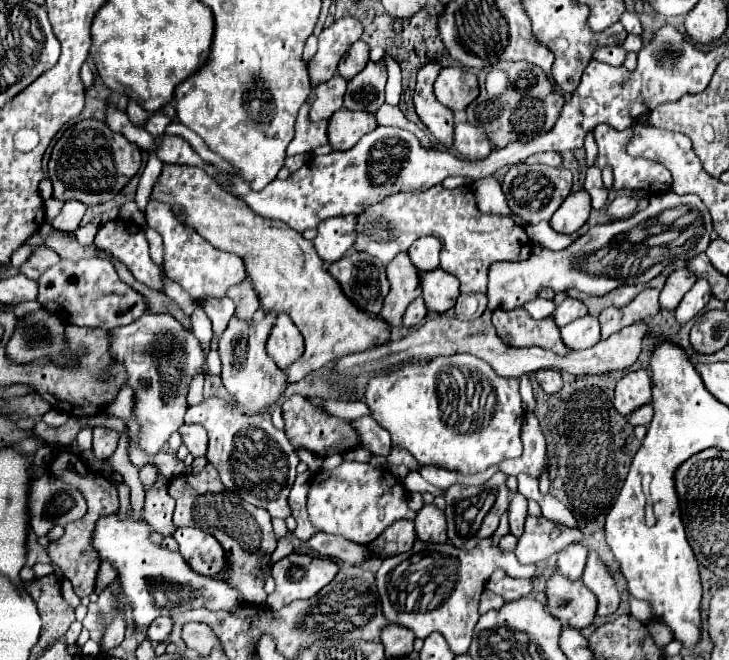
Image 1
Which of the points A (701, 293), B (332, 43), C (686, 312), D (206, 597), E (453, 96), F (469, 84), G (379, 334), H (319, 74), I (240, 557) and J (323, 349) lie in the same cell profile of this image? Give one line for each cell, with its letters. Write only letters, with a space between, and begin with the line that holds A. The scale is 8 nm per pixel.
A C
B H
D
E F
G J
I

